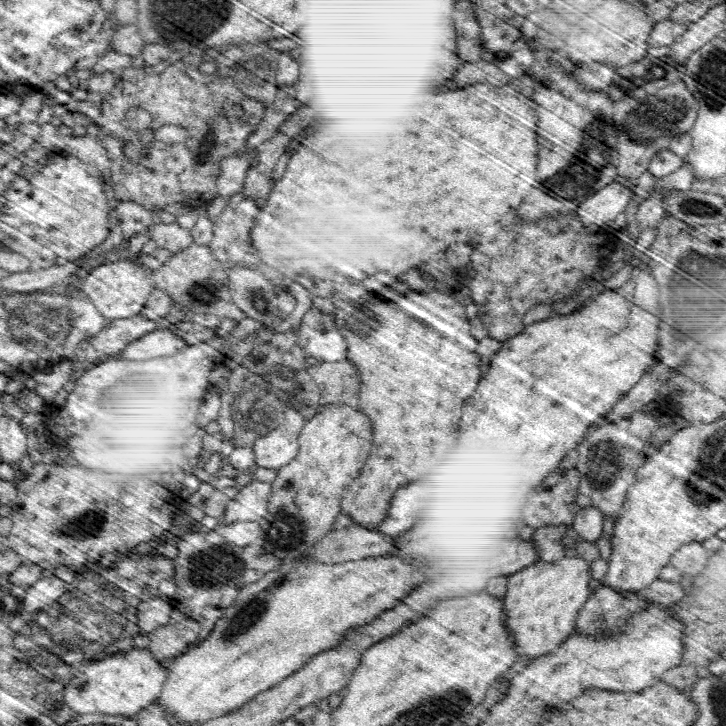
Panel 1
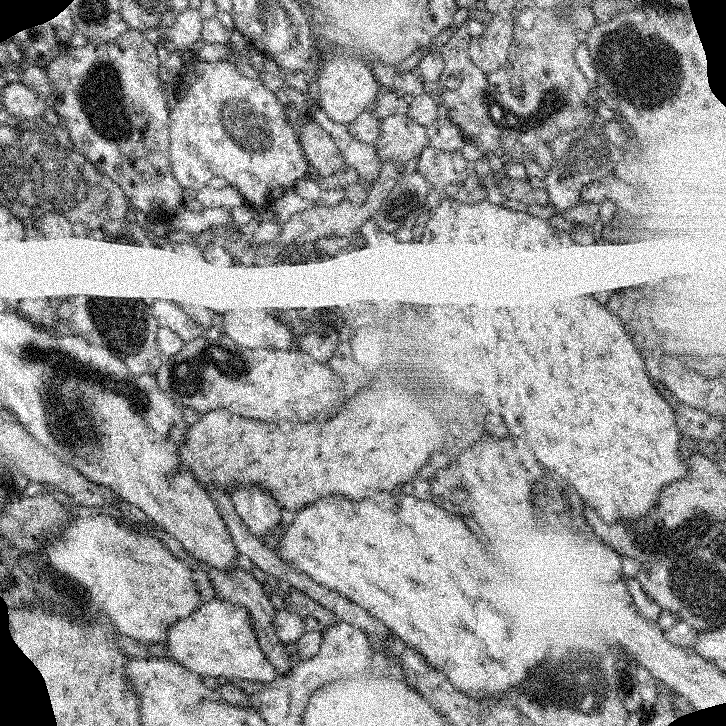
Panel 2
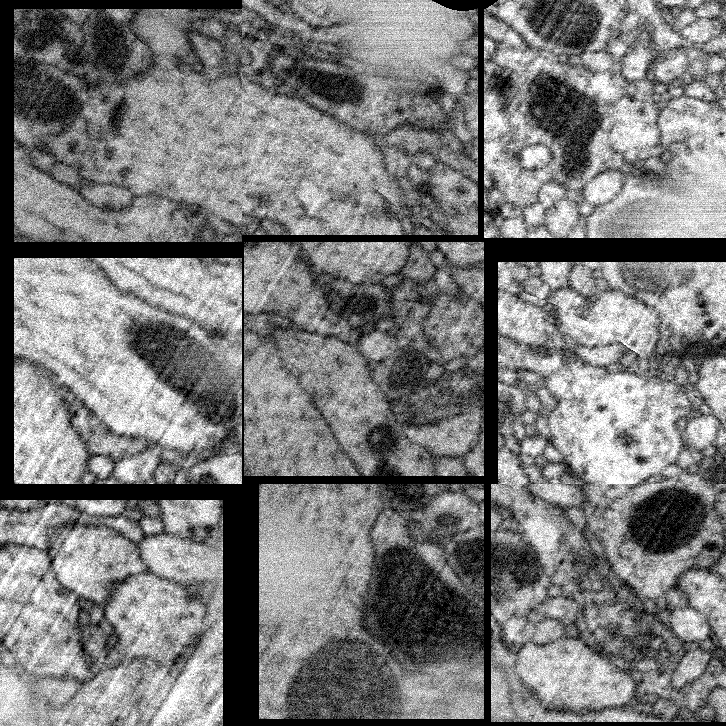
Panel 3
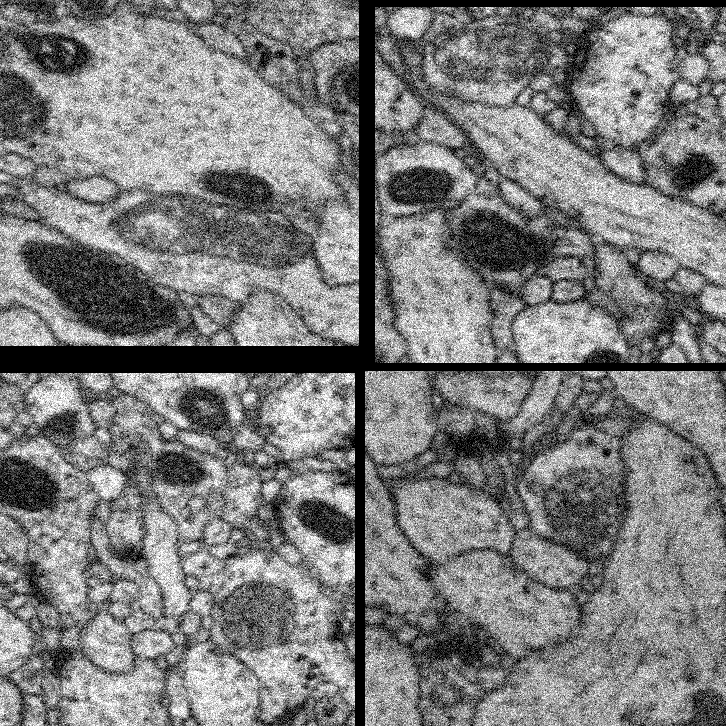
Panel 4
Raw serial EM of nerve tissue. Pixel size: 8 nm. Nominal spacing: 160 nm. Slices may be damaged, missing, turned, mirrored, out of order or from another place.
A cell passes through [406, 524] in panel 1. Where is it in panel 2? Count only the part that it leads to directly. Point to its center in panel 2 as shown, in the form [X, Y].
[260, 514]

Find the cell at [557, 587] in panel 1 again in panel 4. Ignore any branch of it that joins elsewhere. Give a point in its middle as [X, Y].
[441, 521]

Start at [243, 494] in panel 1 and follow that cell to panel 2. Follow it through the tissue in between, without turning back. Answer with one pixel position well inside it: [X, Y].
[166, 312]

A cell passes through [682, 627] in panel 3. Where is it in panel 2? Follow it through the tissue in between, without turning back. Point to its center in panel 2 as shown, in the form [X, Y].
[24, 103]

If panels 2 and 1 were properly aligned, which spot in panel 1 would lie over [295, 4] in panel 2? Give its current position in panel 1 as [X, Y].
[21, 312]

